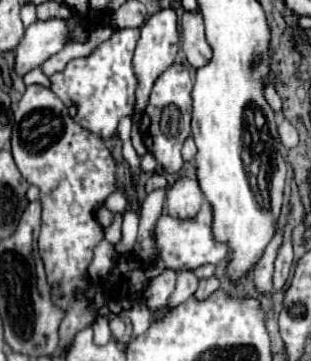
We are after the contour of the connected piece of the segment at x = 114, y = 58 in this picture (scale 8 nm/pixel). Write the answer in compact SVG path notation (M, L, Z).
M115 29L113 35L101 43L91 55L71 59L63 71L49 77L51 91L65 103L77 107L75 121L99 135L103 141L117 137L117 125L123 117L135 111L135 89L137 77L133 71L133 51L139 41L139 29Z

